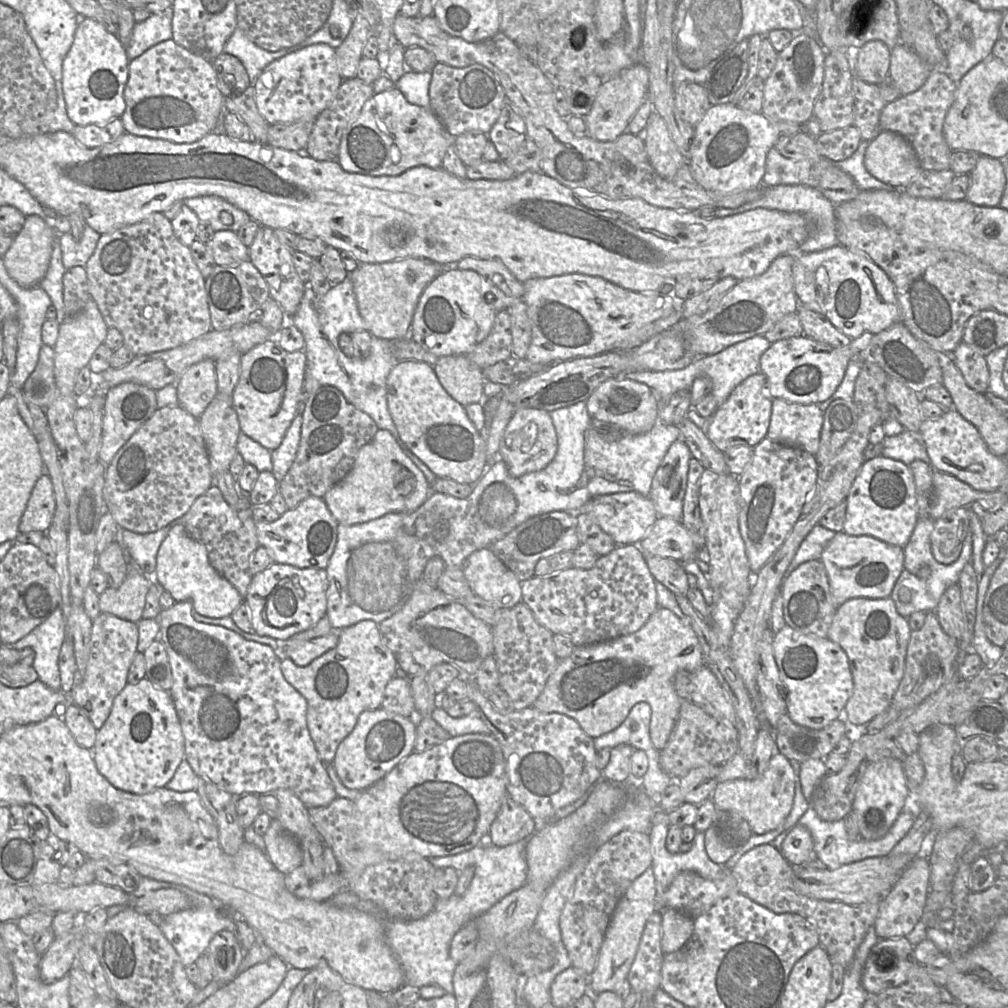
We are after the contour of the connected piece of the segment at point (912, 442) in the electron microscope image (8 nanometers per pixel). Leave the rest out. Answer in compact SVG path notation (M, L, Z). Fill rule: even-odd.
M904 430L898 435L886 436L882 441L883 449L882 456L901 461L906 465L910 465L915 460L922 460L931 465L929 455L919 433L914 433L909 430Z

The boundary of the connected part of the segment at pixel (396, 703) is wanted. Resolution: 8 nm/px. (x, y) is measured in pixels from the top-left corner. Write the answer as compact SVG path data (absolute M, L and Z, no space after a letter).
M394 677L385 687L380 708L403 716L411 717L415 704L411 693L410 677Z

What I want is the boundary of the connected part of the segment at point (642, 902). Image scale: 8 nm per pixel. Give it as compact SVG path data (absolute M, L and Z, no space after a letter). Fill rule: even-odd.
M652 867L647 868L626 890L609 922L601 945L596 968L589 977L589 991L593 995L605 991L616 992L627 980L648 919L657 911L656 885Z

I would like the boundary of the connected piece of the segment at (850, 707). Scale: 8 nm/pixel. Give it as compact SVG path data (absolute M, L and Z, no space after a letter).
M854 598L837 607L827 637L846 653L853 677L853 693L845 705L843 716L849 724L846 734L856 733L857 729L865 727L891 706L904 675L911 632L907 619L897 612L891 598Z

